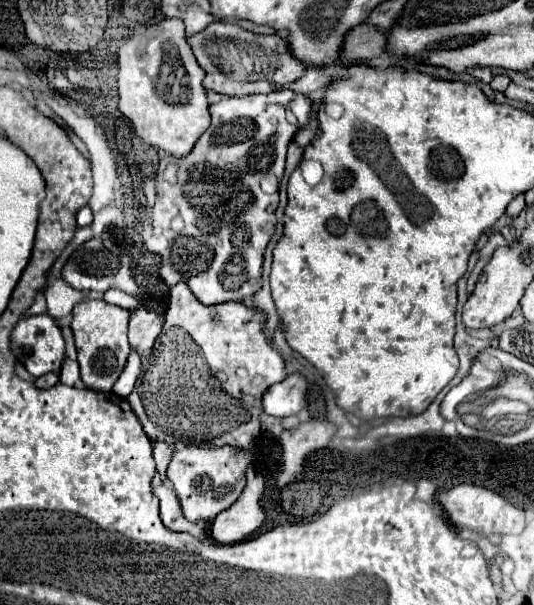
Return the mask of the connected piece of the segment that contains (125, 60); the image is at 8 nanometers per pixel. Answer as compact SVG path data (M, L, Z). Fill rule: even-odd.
M167 17L147 27L145 33L125 41L119 49L119 111L133 123L135 133L149 145L185 157L197 139L207 131L209 103L201 85L205 71L197 65L187 41L185 25L179 17Z

